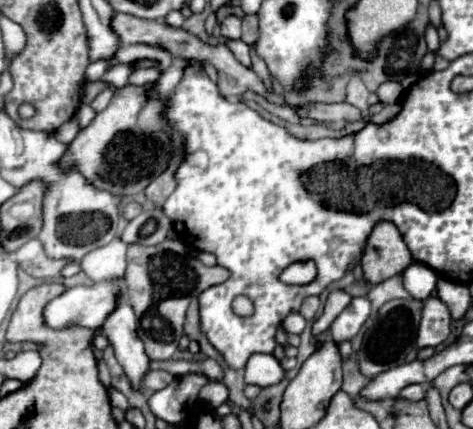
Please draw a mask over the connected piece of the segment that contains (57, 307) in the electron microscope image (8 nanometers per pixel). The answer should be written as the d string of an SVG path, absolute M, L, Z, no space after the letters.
M104 281L94 287L72 287L66 289L60 297L52 299L44 307L44 321L50 329L66 329L66 327L86 327L86 329L96 329L104 323L108 313L114 311L116 307L116 295L122 291L118 281Z

